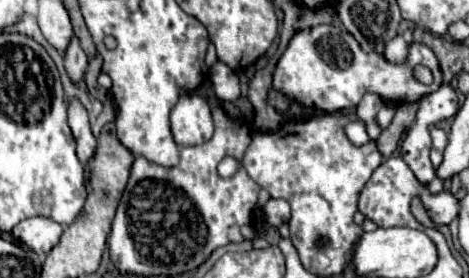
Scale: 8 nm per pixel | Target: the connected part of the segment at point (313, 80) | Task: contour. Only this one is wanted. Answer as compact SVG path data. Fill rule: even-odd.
M315 25L311 29L297 31L273 73L275 89L303 105L313 105L325 113L355 109L365 91L377 93L385 101L409 103L437 91L441 85L443 81L439 63L429 47L413 43L409 45L407 61L403 65L393 65L377 53L363 53L359 49L359 43L351 37L351 33L335 25ZM415 65L423 65L433 73L431 85L423 85L421 81L415 79L413 75Z

